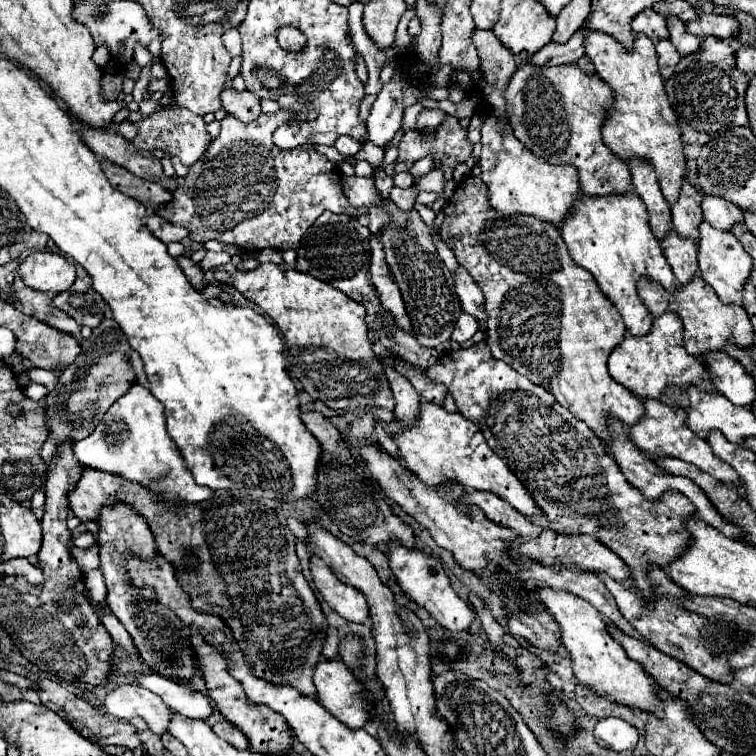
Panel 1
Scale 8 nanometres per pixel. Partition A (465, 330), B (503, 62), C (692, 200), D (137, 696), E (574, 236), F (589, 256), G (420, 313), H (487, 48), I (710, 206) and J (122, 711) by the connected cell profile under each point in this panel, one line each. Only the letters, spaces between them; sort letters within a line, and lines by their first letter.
A
B H
C
D J
E F
G
I

